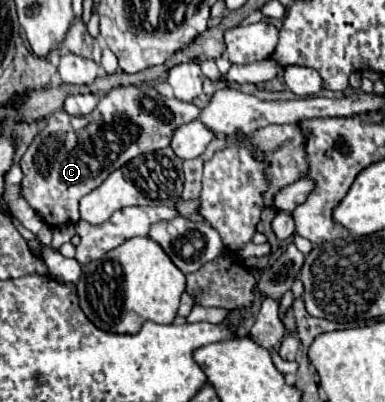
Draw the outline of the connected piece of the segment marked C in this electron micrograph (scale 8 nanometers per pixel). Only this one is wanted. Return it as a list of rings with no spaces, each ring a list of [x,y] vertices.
[[[117,87],[111,89],[99,105],[83,117],[71,117],[65,111],[49,115],[47,127],[33,139],[21,157],[23,195],[29,205],[51,227],[79,221],[79,199],[103,183],[107,173],[119,169],[137,155],[163,149],[171,143],[175,129],[199,117],[193,103],[175,97],[163,97],[155,89]]]

